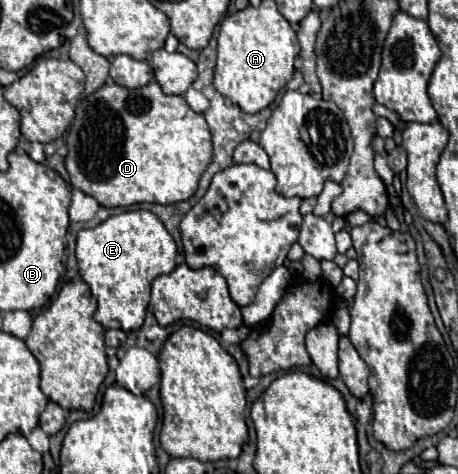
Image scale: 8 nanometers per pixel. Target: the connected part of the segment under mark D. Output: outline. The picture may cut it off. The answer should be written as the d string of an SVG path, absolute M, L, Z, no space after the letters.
M156 81L140 89L102 85L76 107L76 119L68 133L66 169L74 189L92 195L102 207L128 207L138 203L180 203L194 195L200 175L212 161L212 137L204 115L194 113L182 95L162 93Z

